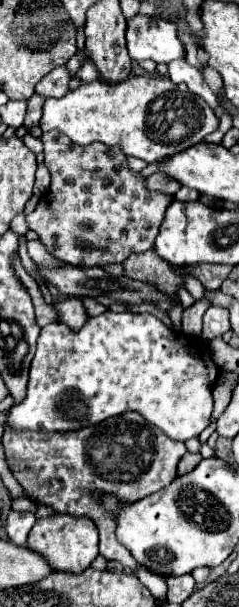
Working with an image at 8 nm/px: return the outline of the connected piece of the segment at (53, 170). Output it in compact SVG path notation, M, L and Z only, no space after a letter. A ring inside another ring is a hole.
M48 131L42 137L44 143L44 163L50 169L52 183L48 191L40 197L36 209L26 215L26 223L38 233L40 241L56 259L76 265L76 267L96 267L106 263L122 263L132 253L142 253L152 249L158 235L158 227L164 219L168 205L174 195L146 189L144 177L128 167L128 157L118 151L118 147L106 147L104 143L90 143L86 147L72 143L66 135L58 131Z

